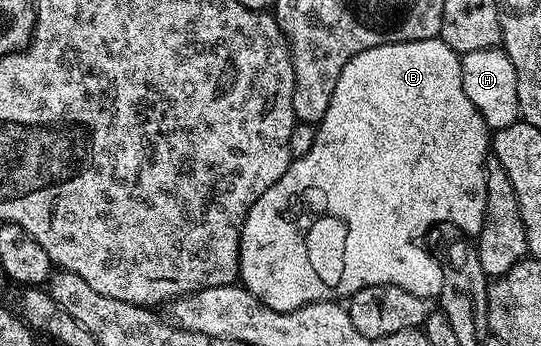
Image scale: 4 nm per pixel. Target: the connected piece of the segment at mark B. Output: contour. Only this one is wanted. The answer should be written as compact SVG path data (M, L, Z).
M441 38L406 40L400 44L382 44L361 50L361 54L345 62L345 70L341 70L341 78L337 78L337 87L333 90L333 99L329 101L329 110L325 110L325 118L321 118L315 129L309 154L294 157L285 174L281 174L281 178L273 182L273 186L269 186L269 190L265 190L257 202L253 202L239 235L239 280L242 287L269 306L269 310L278 312L297 310L318 300L343 302L361 289L378 284L392 284L401 290L409 290L409 294L414 296L438 297L443 285L443 264L431 257L430 250L423 245L423 239L434 224L443 224L446 220L456 224L467 235L464 237L478 237L485 218L488 159L489 129L477 106L473 106L465 94L465 86L461 82L460 53L454 52Z

